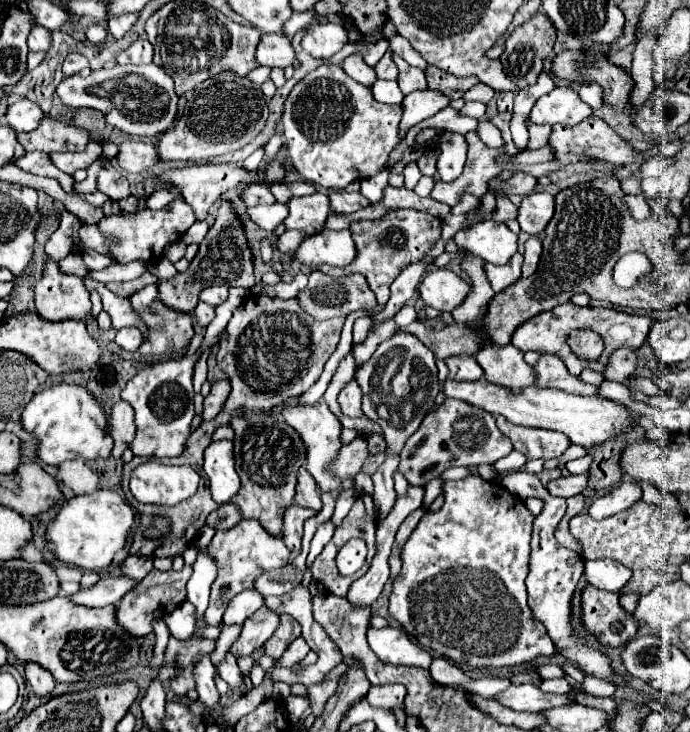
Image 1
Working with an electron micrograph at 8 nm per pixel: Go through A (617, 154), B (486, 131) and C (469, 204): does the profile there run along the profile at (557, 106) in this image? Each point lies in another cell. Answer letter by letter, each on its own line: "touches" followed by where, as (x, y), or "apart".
A: touches (572, 124)
B: apart
C: apart

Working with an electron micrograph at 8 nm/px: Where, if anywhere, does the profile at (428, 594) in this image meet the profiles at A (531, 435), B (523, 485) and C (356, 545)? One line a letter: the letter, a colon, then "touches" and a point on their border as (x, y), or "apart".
A: apart
B: touches (526, 591)
C: apart

